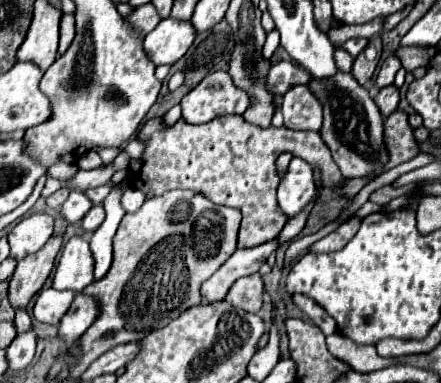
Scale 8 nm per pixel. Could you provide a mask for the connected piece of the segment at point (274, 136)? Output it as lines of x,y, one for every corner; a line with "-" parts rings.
220,116
198,126
178,120
174,128
164,128
162,118
156,118
146,122
146,126
138,132
138,138
146,142
146,150
142,160
132,160
128,166
130,186
142,190
146,198
154,198
176,188
198,190
214,204
238,208
242,212
238,248
254,248
274,240
288,220
276,202
276,158
282,152
292,152
294,156
310,162
314,168
320,168
324,186
334,188
342,184
348,198
358,194
370,180
344,180
318,132
288,130
286,126
260,128
248,124
242,116

